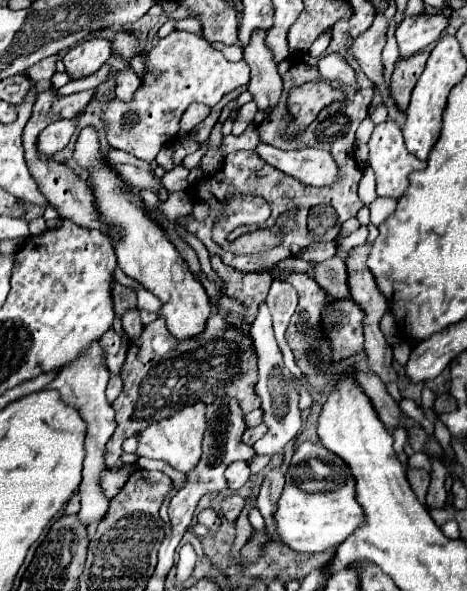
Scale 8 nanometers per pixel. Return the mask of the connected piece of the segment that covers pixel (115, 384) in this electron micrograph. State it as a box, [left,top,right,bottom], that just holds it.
[105,373,123,403]

